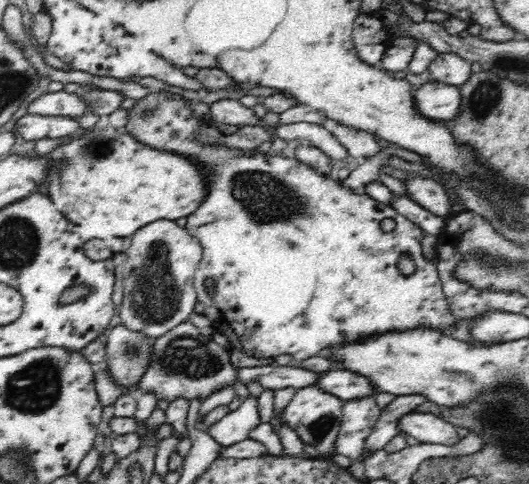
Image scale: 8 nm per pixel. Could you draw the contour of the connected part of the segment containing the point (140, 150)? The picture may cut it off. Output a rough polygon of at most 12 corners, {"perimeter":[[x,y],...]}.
{"perimeter":[[106,122],[44,156],[47,196],[94,238],[188,216],[196,168]]}

